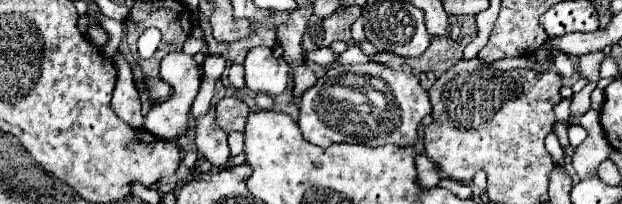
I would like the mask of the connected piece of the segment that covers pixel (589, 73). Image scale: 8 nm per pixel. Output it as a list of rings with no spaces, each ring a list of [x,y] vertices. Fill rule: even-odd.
[[[604,51],[586,53],[584,57],[578,57],[578,73],[580,77],[588,81],[600,81],[600,63],[604,59]]]

